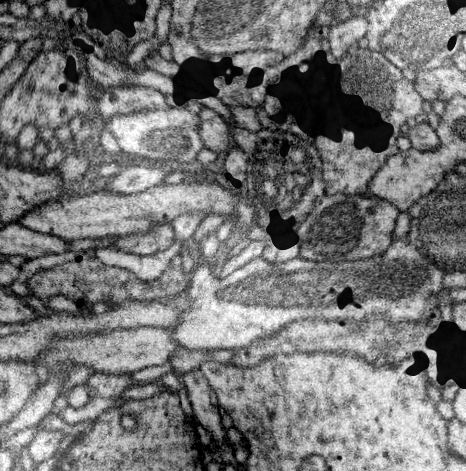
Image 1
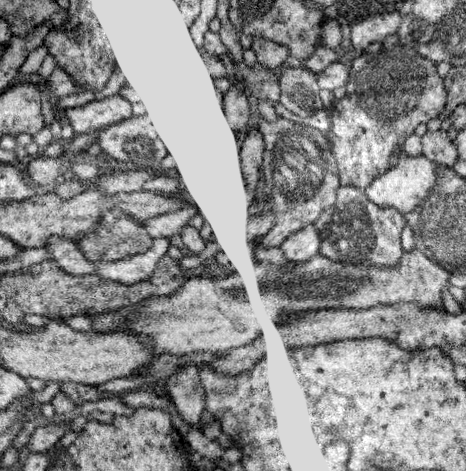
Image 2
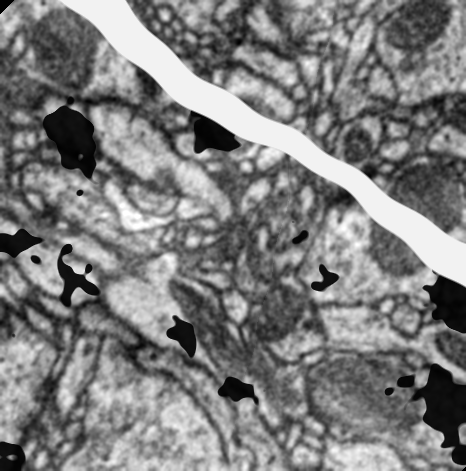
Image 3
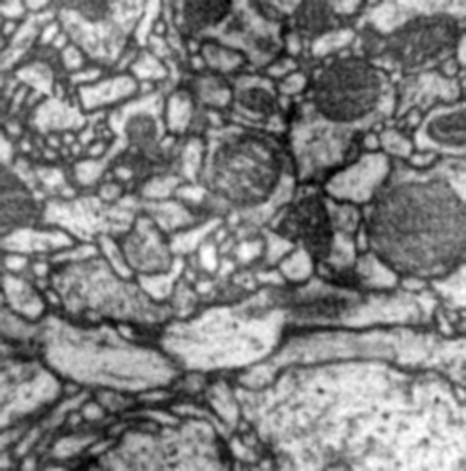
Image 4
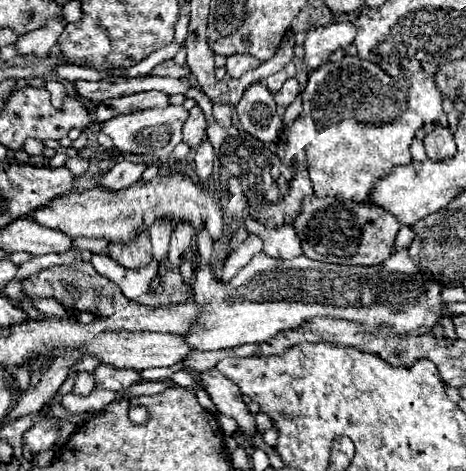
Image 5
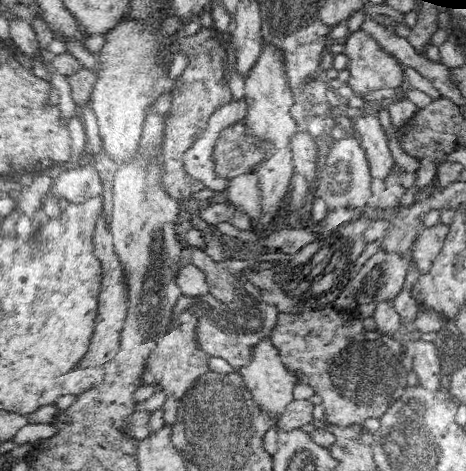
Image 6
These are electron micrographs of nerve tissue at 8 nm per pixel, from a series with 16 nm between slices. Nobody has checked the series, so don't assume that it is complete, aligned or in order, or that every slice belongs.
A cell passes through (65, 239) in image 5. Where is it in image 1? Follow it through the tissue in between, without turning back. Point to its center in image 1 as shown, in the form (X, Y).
(16, 240)

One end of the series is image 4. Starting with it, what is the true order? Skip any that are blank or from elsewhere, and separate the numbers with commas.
4, 2, 6, 3, 1, 5

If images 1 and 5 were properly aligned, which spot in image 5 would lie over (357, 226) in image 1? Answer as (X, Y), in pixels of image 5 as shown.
(356, 234)

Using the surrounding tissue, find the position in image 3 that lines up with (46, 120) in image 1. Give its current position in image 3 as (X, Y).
(183, 18)

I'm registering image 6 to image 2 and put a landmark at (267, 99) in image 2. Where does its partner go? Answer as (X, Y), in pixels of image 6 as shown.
(384, 234)

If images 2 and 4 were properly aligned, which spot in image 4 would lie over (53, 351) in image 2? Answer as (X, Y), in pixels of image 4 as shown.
(98, 353)

